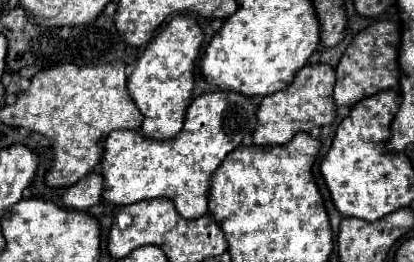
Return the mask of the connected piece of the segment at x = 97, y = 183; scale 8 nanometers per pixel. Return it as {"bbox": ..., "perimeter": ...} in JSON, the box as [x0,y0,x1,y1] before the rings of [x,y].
{"bbox":[62,171,104,211],"perimeter":[[[92,171],[84,179],[80,179],[76,185],[68,187],[66,193],[62,195],[62,201],[70,209],[86,211],[88,207],[100,203],[102,193],[104,193],[104,177],[102,173]]]}

